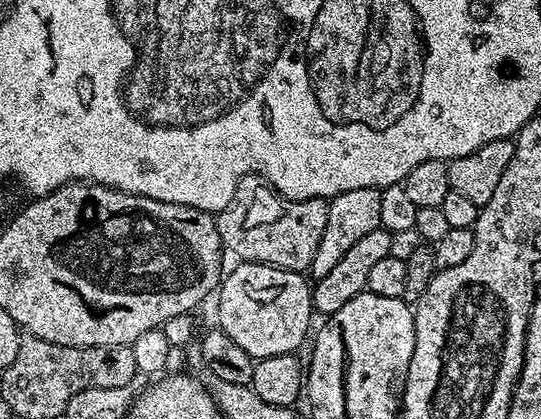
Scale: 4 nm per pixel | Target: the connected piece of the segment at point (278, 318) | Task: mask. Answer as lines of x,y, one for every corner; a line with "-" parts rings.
241,262
236,266
238,268
233,268
230,272
228,269
227,275
220,281
219,291
216,293
216,323
242,350
247,350
247,354
252,356
254,361
288,352
296,353
297,347
304,342
305,335
306,340
310,335
309,323
315,319
310,281
305,281
306,277
302,273
288,272
270,264

